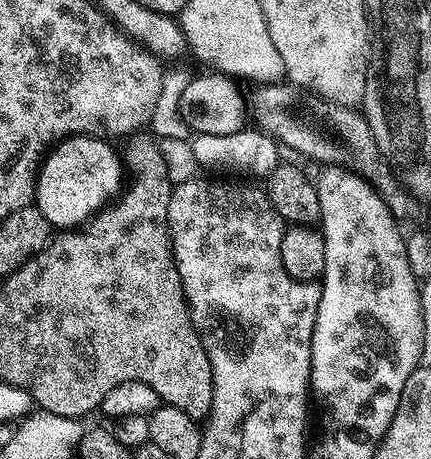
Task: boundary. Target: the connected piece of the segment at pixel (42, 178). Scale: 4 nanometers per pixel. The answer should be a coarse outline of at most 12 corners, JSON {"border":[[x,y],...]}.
{"border":[[97,136],[65,138],[37,170],[52,228],[82,226],[124,169]]}

